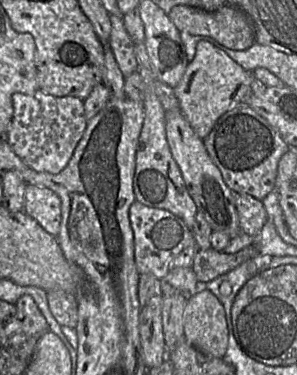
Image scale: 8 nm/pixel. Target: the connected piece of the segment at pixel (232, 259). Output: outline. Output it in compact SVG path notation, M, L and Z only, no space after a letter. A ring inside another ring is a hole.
M256 238L253 243L236 253L225 254L215 249L200 249L197 251L192 269L199 283L208 283L219 276L235 269L240 264L259 254Z

